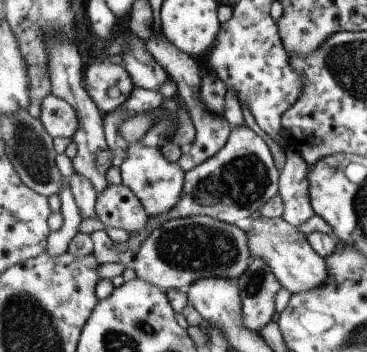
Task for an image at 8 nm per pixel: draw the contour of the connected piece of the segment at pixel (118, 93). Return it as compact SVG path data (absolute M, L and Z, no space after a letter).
M106 59L88 60L84 85L103 114L112 113L126 103L135 88L128 70Z

